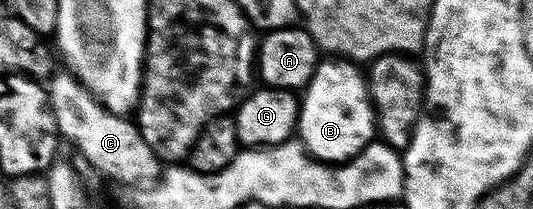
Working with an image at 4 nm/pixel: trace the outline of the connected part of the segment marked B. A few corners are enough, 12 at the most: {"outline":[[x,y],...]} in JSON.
{"outline":[[326,57],[304,88],[296,131],[341,164],[376,139],[359,64]]}

